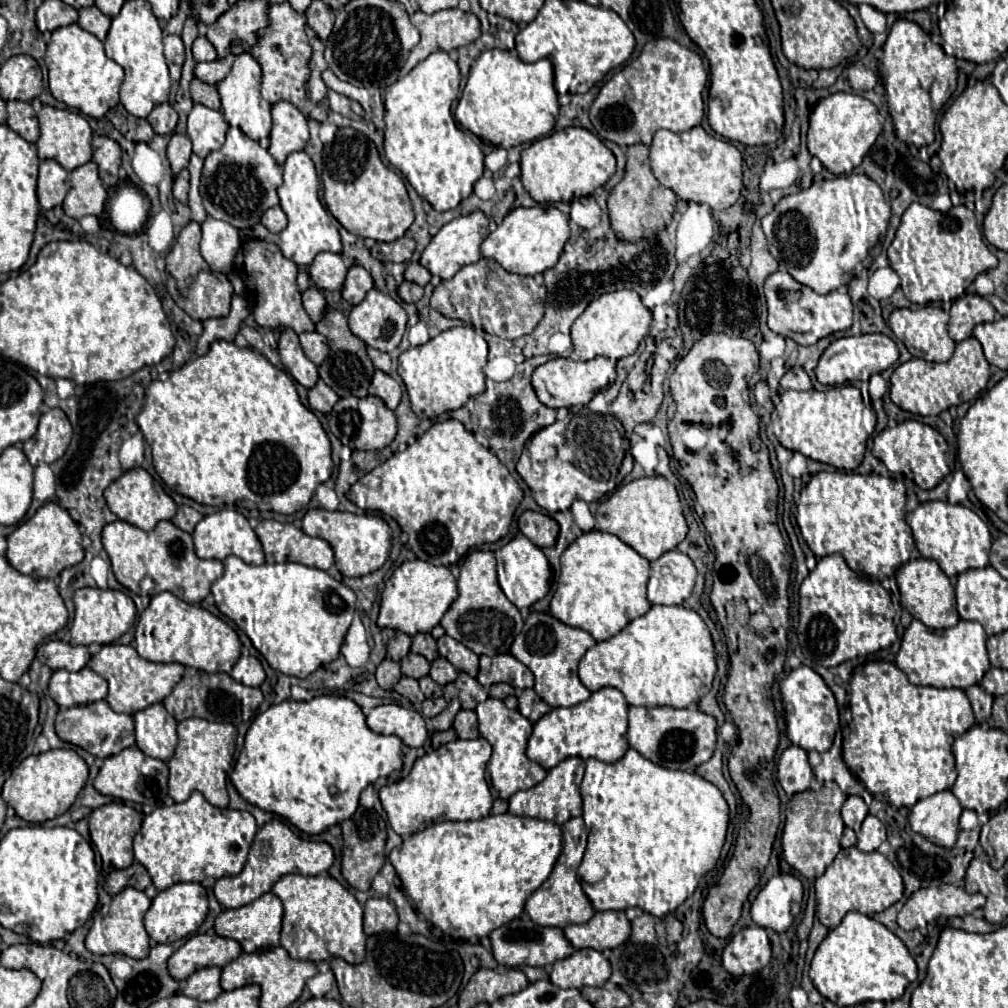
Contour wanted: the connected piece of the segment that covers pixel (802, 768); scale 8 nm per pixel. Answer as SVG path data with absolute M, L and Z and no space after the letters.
M789 746L779 758L777 778L787 796L809 790L813 780L813 770L807 760L807 752L799 746Z

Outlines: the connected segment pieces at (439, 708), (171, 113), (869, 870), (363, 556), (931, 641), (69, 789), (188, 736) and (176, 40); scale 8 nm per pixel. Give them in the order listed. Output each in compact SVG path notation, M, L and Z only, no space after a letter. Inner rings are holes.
M443 697L435 700L425 700L425 702L423 702L423 710L421 710L421 714L423 714L425 718L431 718L431 716L436 716L442 712L446 707L447 702Z
M163 102L153 108L153 112L147 116L147 120L157 134L173 134L175 124L177 124L177 112L167 102Z
M843 848L823 876L815 880L817 918L823 926L835 928L851 910L861 914L877 914L895 904L903 896L903 880L895 866L879 852L861 852L859 848Z
M311 508L303 516L303 532L309 536L319 536L333 546L335 566L343 576L365 576L381 568L391 550L391 528L381 516L357 516L351 512Z
M913 620L903 634L895 664L905 672L911 684L965 690L973 684L981 684L985 672L991 668L985 640L987 634L979 622L959 620L959 624L953 628L931 630L923 622Z
M69 748L49 750L37 756L27 756L19 766L12 770L7 782L3 784L3 800L15 808L17 816L27 822L47 822L65 814L75 802L77 794L85 786L89 768L85 760Z
M187 718L179 722L177 726L179 744L175 748L173 758L169 764L169 796L175 802L183 802L189 798L193 790L201 792L213 806L227 808L229 796L227 796L227 770L231 768L231 754L229 744L233 742L233 736L237 734L237 728L233 724L225 722L209 722L203 718Z
M165 36L163 38L163 46L165 46L165 58L167 62L175 62L179 66L183 66L183 60L185 60L185 48L183 48L183 40L181 36Z

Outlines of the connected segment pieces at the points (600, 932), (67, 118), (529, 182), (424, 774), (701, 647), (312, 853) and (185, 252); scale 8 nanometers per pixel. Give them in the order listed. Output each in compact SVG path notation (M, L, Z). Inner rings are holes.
M595 912L595 916L585 924L569 924L565 928L565 938L575 948L617 948L631 934L631 922L625 912Z
M43 106L41 112L37 114L37 118L39 118L39 126L41 126L41 136L37 140L41 160L53 158L67 170L75 170L77 166L91 160L91 154L93 154L93 148L91 148L93 130L91 130L89 122L81 114L71 112L71 110L53 108L53 106Z
M565 128L535 140L521 152L521 180L525 190L539 204L573 202L589 196L615 174L613 152L585 128Z
M485 738L455 740L417 758L407 778L379 790L391 828L401 838L407 838L437 820L479 820L489 816L493 806L493 794L485 780L485 766L489 758L491 744Z
M651 606L649 612L635 618L619 634L589 648L579 662L579 678L591 692L605 686L619 688L631 706L687 708L711 690L715 672L717 664L711 632L695 610L683 606Z
M273 818L257 832L249 850L247 864L241 870L241 874L219 878L213 892L223 908L241 908L245 904L251 904L265 892L269 892L273 884L285 874L317 876L325 874L331 868L331 864L333 864L333 848L327 842L303 840L283 820Z
M189 222L177 236L173 250L167 254L167 292L183 308L191 318L195 320L209 320L209 318L219 318L227 316L231 298L233 298L233 286L229 284L227 276L223 272L213 272L211 266L203 260L199 252L199 242L201 242L201 226L197 222Z

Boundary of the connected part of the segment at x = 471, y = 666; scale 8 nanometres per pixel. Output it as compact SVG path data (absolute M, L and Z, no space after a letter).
M447 634L441 636L437 640L437 644L439 644L439 654L443 658L447 658L459 672L467 672L469 676L477 676L477 672L479 672L479 656L473 650L469 650L467 646L463 646L461 642L453 640Z

